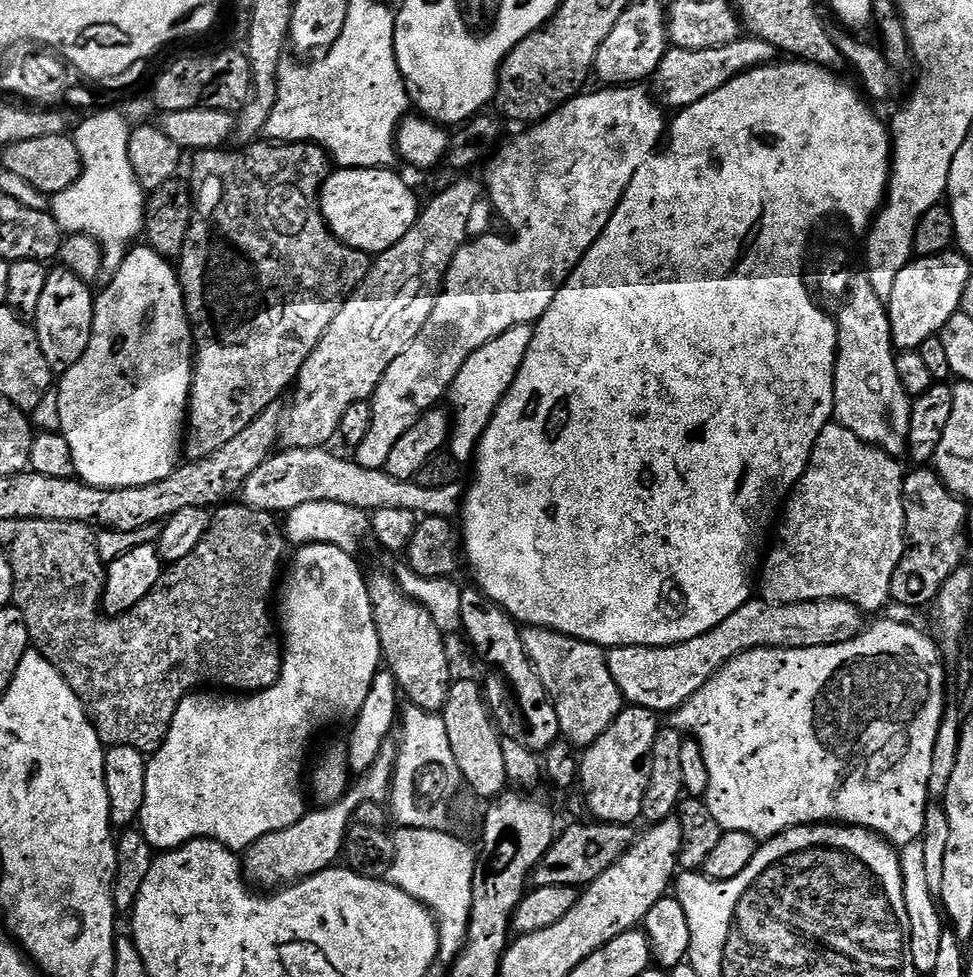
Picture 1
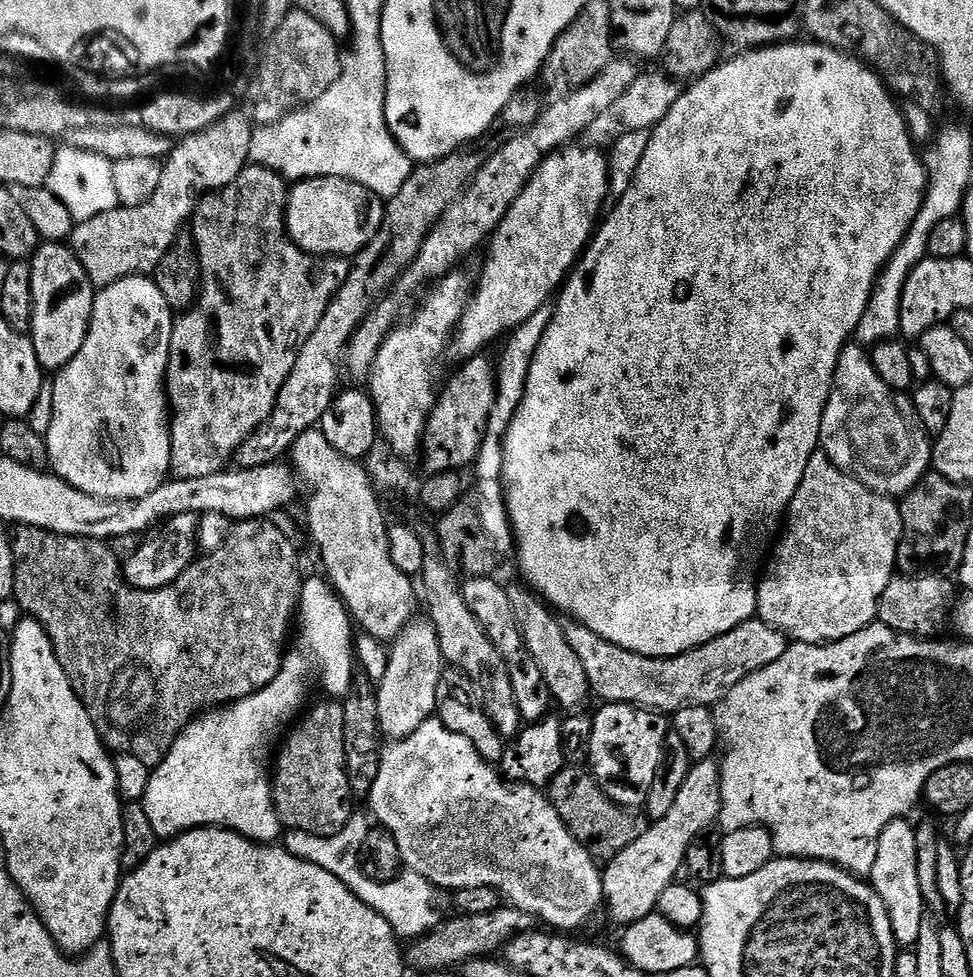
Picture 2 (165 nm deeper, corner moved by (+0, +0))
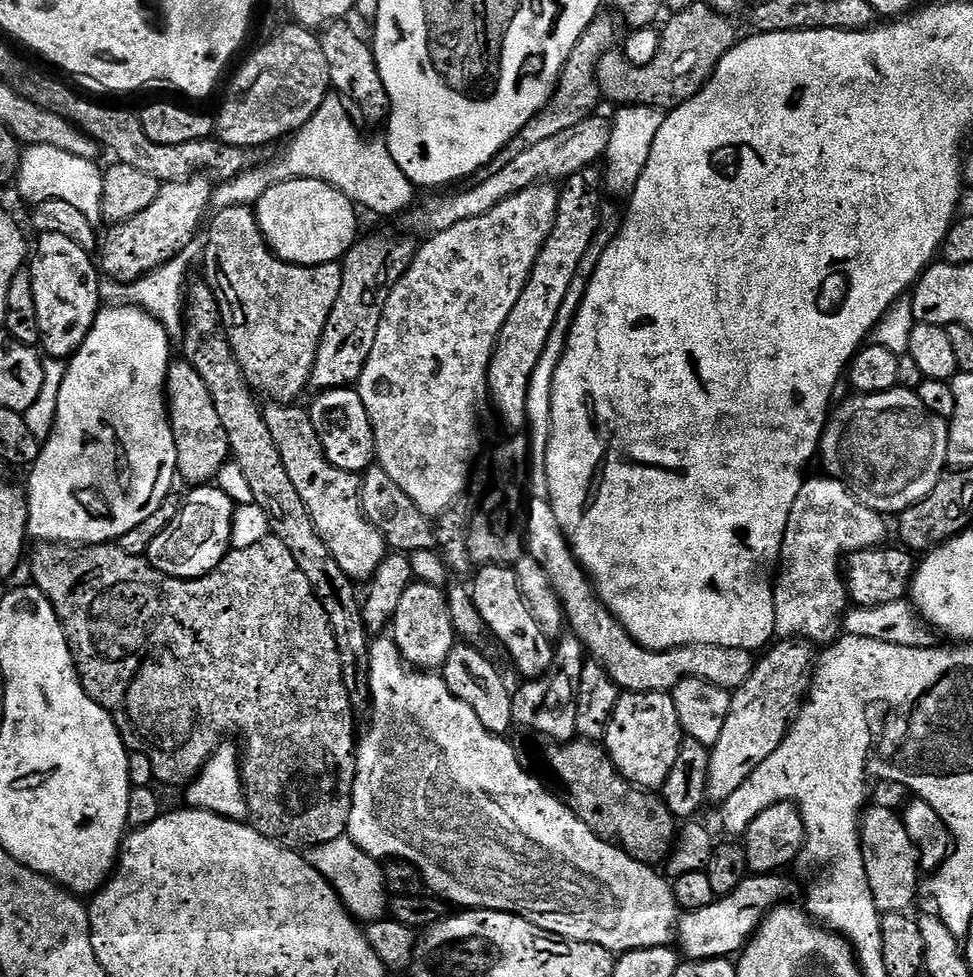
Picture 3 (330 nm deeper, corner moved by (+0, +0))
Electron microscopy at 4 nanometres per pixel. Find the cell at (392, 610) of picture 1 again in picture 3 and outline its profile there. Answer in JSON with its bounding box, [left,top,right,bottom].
[262,402,389,582]

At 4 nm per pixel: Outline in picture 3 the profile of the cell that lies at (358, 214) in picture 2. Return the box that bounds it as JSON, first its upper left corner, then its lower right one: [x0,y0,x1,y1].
[254,180,358,266]

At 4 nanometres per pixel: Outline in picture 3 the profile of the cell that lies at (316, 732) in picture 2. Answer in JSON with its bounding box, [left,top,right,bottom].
[30,534,356,850]

